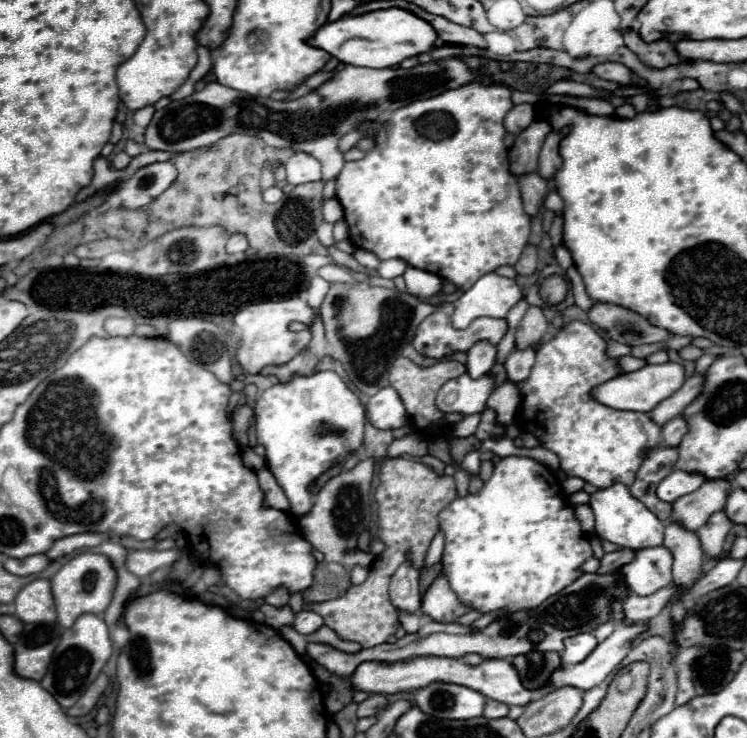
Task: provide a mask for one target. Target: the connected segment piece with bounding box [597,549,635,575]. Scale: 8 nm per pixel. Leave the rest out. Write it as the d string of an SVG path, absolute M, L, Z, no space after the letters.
M621 549L621 551L615 551L615 553L605 553L603 559L601 559L601 565L597 569L597 575L607 575L615 569L619 569L621 565L629 563L633 559L633 553L631 549Z

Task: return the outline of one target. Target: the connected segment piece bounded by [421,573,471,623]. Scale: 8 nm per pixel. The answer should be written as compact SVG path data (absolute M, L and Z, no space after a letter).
M439 573L439 577L435 577L421 599L421 613L437 623L453 623L467 611L471 611L471 607L463 603L455 591L451 591L445 573Z

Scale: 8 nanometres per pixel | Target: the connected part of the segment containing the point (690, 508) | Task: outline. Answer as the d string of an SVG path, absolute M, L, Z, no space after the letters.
M725 479L705 481L697 491L679 497L673 503L671 519L675 519L675 523L683 523L687 531L697 531L713 513L725 507L729 491L731 483Z

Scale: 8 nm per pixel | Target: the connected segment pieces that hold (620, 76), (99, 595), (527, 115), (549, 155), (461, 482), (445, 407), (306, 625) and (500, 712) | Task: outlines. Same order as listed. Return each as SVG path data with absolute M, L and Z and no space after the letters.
M601 63L601 67L597 65L597 67L593 69L593 73L595 73L597 77L601 77L601 75L611 75L611 81L615 81L615 83L619 83L619 85L623 85L623 87L627 87L627 85L631 83L631 71L629 71L627 67L623 67L621 63Z
M97 553L75 555L51 579L51 591L55 599L55 609L57 609L57 623L63 629L67 629L71 627L71 623L75 623L79 615L85 615L85 613L101 615L111 603L113 589L115 589L115 569L111 567L105 555L97 555Z
M515 105L507 117L505 117L505 129L511 135L519 135L523 129L527 129L535 119L535 109L533 105Z
M565 131L559 133L549 133L543 147L541 147L541 155L539 155L539 175L543 175L543 179L551 179L555 177L555 173L561 167L561 157L559 157L559 139L561 135L565 135Z
M457 469L455 471L455 475L453 475L453 479L455 479L455 485L457 485L457 495L459 497L463 497L463 495L467 495L469 493L469 481L471 481L471 473L467 473L465 469Z
M467 373L447 381L437 393L437 407L441 413L481 413L485 411L485 401L493 391L493 377L483 375L481 379L471 379Z
M299 611L299 613L295 613L293 627L299 633L303 633L303 635L317 631L321 625L323 625L323 619L317 613L313 613L313 611Z
M487 699L483 715L485 715L487 719L501 719L501 717L507 715L507 711L509 711L509 707L507 707L505 703L499 703L499 701L493 701L493 699Z

